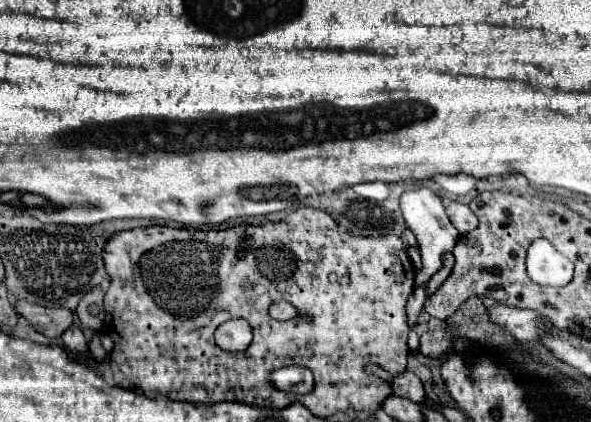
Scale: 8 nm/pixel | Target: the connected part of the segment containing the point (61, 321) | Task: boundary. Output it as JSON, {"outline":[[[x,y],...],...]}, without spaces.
{"outline":[[[17,303],[17,311],[41,333],[45,333],[49,339],[57,339],[73,325],[73,315],[69,309],[57,307],[39,307],[31,303]]]}

